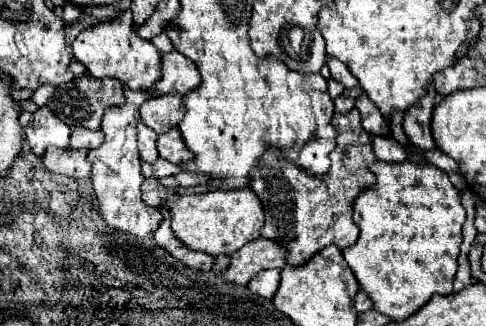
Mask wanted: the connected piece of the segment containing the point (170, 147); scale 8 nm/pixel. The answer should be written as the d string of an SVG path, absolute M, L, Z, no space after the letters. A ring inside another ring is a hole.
M173 128L163 135L159 135L157 139L157 151L163 159L171 161L171 163L181 163L181 159L191 159L193 154L185 147L185 143L181 136L181 132L177 128Z

